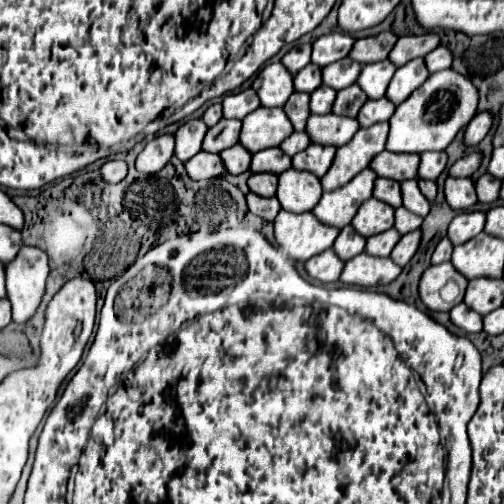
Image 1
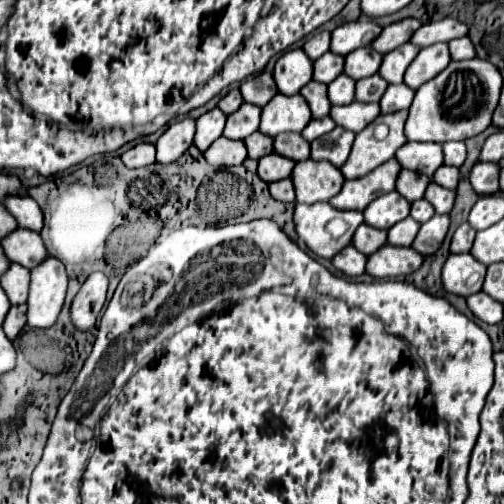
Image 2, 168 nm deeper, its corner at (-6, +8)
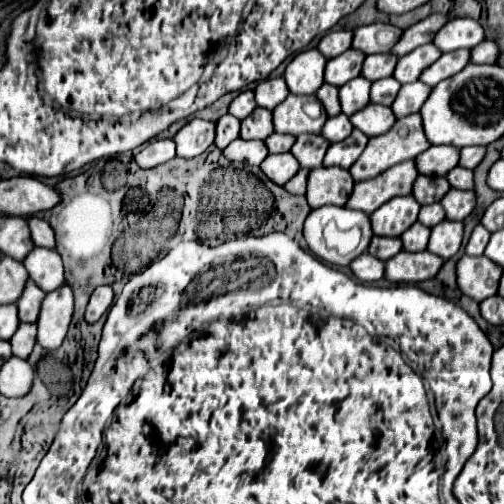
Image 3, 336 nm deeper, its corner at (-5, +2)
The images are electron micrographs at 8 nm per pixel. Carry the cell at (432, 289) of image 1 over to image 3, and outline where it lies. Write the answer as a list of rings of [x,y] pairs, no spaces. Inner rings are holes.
[[[463,256],[457,264],[457,284],[461,292],[477,302],[497,294],[501,274],[503,266],[497,266],[485,256]]]

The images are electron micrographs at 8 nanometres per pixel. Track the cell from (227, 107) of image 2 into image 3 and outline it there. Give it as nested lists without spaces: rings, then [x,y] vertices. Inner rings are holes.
[[[243,90],[243,92],[231,102],[229,114],[233,114],[233,116],[239,118],[239,120],[243,120],[243,118],[247,118],[255,108],[257,108],[257,102],[255,102],[255,98],[253,98],[253,90]]]

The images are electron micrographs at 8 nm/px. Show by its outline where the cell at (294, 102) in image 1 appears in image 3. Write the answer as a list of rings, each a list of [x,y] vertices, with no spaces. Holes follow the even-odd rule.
[[[323,84],[317,92],[317,98],[323,102],[329,116],[341,114],[341,102],[339,102],[339,88],[331,84]]]

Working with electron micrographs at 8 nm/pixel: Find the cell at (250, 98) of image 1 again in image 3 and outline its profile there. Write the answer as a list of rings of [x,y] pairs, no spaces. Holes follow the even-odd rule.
[[[283,78],[261,80],[257,84],[257,88],[255,88],[257,106],[267,108],[267,110],[273,110],[275,106],[279,106],[287,96],[289,96],[289,88],[287,88],[287,84],[285,84]]]

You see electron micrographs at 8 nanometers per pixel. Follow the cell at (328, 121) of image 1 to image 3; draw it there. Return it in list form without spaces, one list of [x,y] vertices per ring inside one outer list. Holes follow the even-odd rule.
[[[369,104],[365,106],[363,110],[355,112],[351,118],[355,128],[359,128],[363,134],[367,136],[379,136],[379,134],[385,134],[393,122],[397,122],[393,110],[389,106],[381,106],[381,104]]]

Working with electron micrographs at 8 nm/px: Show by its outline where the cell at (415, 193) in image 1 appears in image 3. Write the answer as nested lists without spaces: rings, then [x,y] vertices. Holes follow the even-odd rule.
[[[449,190],[441,200],[441,206],[447,212],[449,220],[465,220],[475,208],[475,192],[473,190]]]

